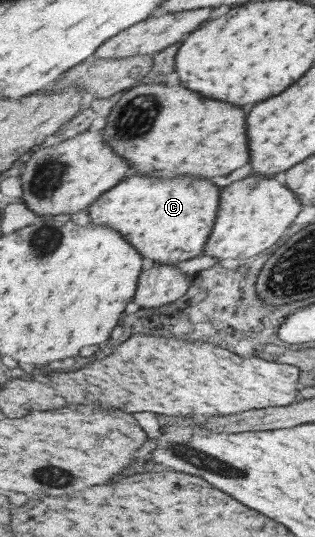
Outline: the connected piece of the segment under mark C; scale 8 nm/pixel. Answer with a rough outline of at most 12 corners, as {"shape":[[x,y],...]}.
{"shape":[[134,174],[92,203],[154,263],[204,253],[222,189]]}

